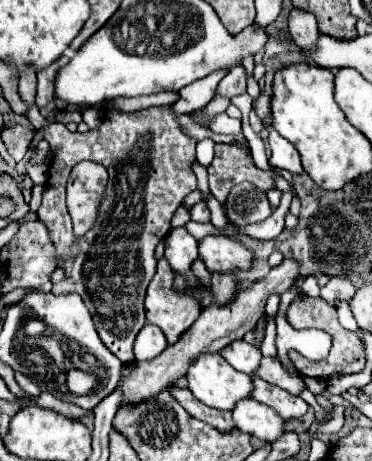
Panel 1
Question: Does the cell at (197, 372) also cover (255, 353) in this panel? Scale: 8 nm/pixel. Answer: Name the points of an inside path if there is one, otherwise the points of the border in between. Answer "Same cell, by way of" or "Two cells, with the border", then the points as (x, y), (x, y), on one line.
Two cells, with the border (221, 353), (221, 356), (235, 370), (244, 372), (252, 377)

